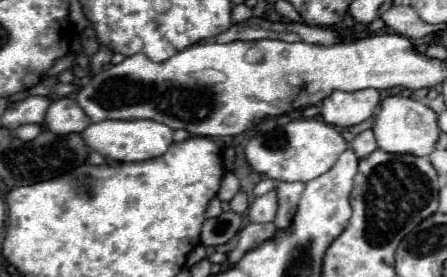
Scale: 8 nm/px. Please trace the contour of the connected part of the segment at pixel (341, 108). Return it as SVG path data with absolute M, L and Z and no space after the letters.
M363 89L355 93L333 91L321 105L321 117L335 127L353 127L369 119L379 105L377 89Z

